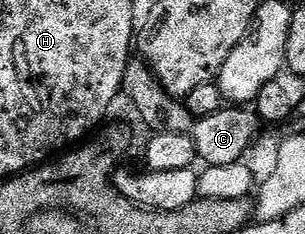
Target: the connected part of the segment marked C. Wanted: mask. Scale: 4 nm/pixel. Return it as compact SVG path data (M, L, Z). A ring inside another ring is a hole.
M140 58L130 59L125 71L124 87L129 88L129 96L133 99L133 104L137 107L137 112L141 115L141 120L147 127L153 128L154 133L158 132L183 132L187 133L195 142L198 157L208 167L231 166L240 164L246 159L249 147L253 144L253 139L257 136L257 124L259 117L256 111L246 110L241 106L223 106L215 114L210 116L198 116L192 122L191 113L180 99L174 98L158 84L156 77L149 70L148 64Z

